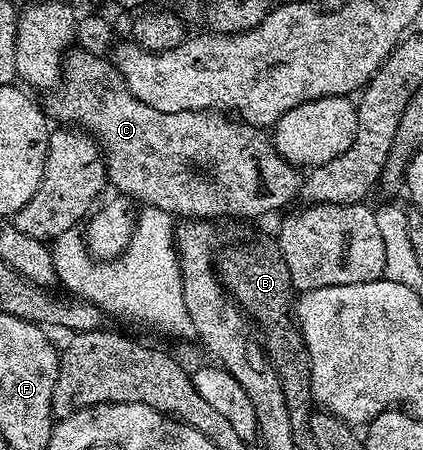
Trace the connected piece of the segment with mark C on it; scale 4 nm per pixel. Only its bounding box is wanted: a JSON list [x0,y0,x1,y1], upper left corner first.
[45,49,300,221]

